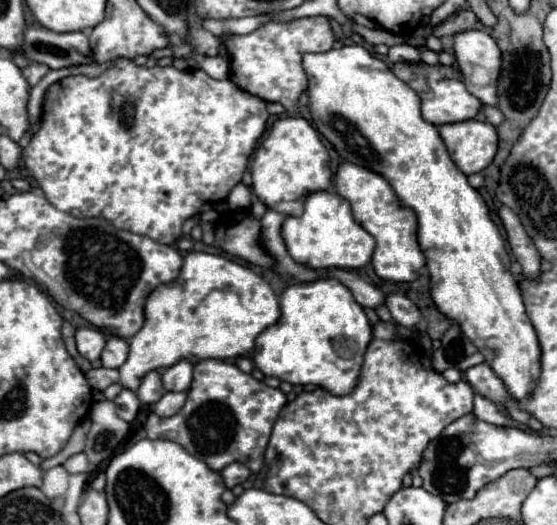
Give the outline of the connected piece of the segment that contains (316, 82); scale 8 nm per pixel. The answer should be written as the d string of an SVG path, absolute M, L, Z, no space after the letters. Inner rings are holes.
M359 44L331 48L329 52L309 52L303 56L303 70L307 74L309 112L315 116L315 128L333 144L337 154L357 166L369 168L383 176L403 208L413 208L419 224L419 244L427 258L431 274L431 296L437 308L461 324L465 336L469 336L481 352L485 352L487 364L501 376L513 398L527 398L537 386L541 348L537 334L525 314L523 298L517 286L517 278L509 272L511 260L505 250L503 238L497 226L489 218L489 210L481 194L469 186L467 176L457 170L445 144L441 142L439 130L421 118L421 102L417 94L405 86L389 66Z

